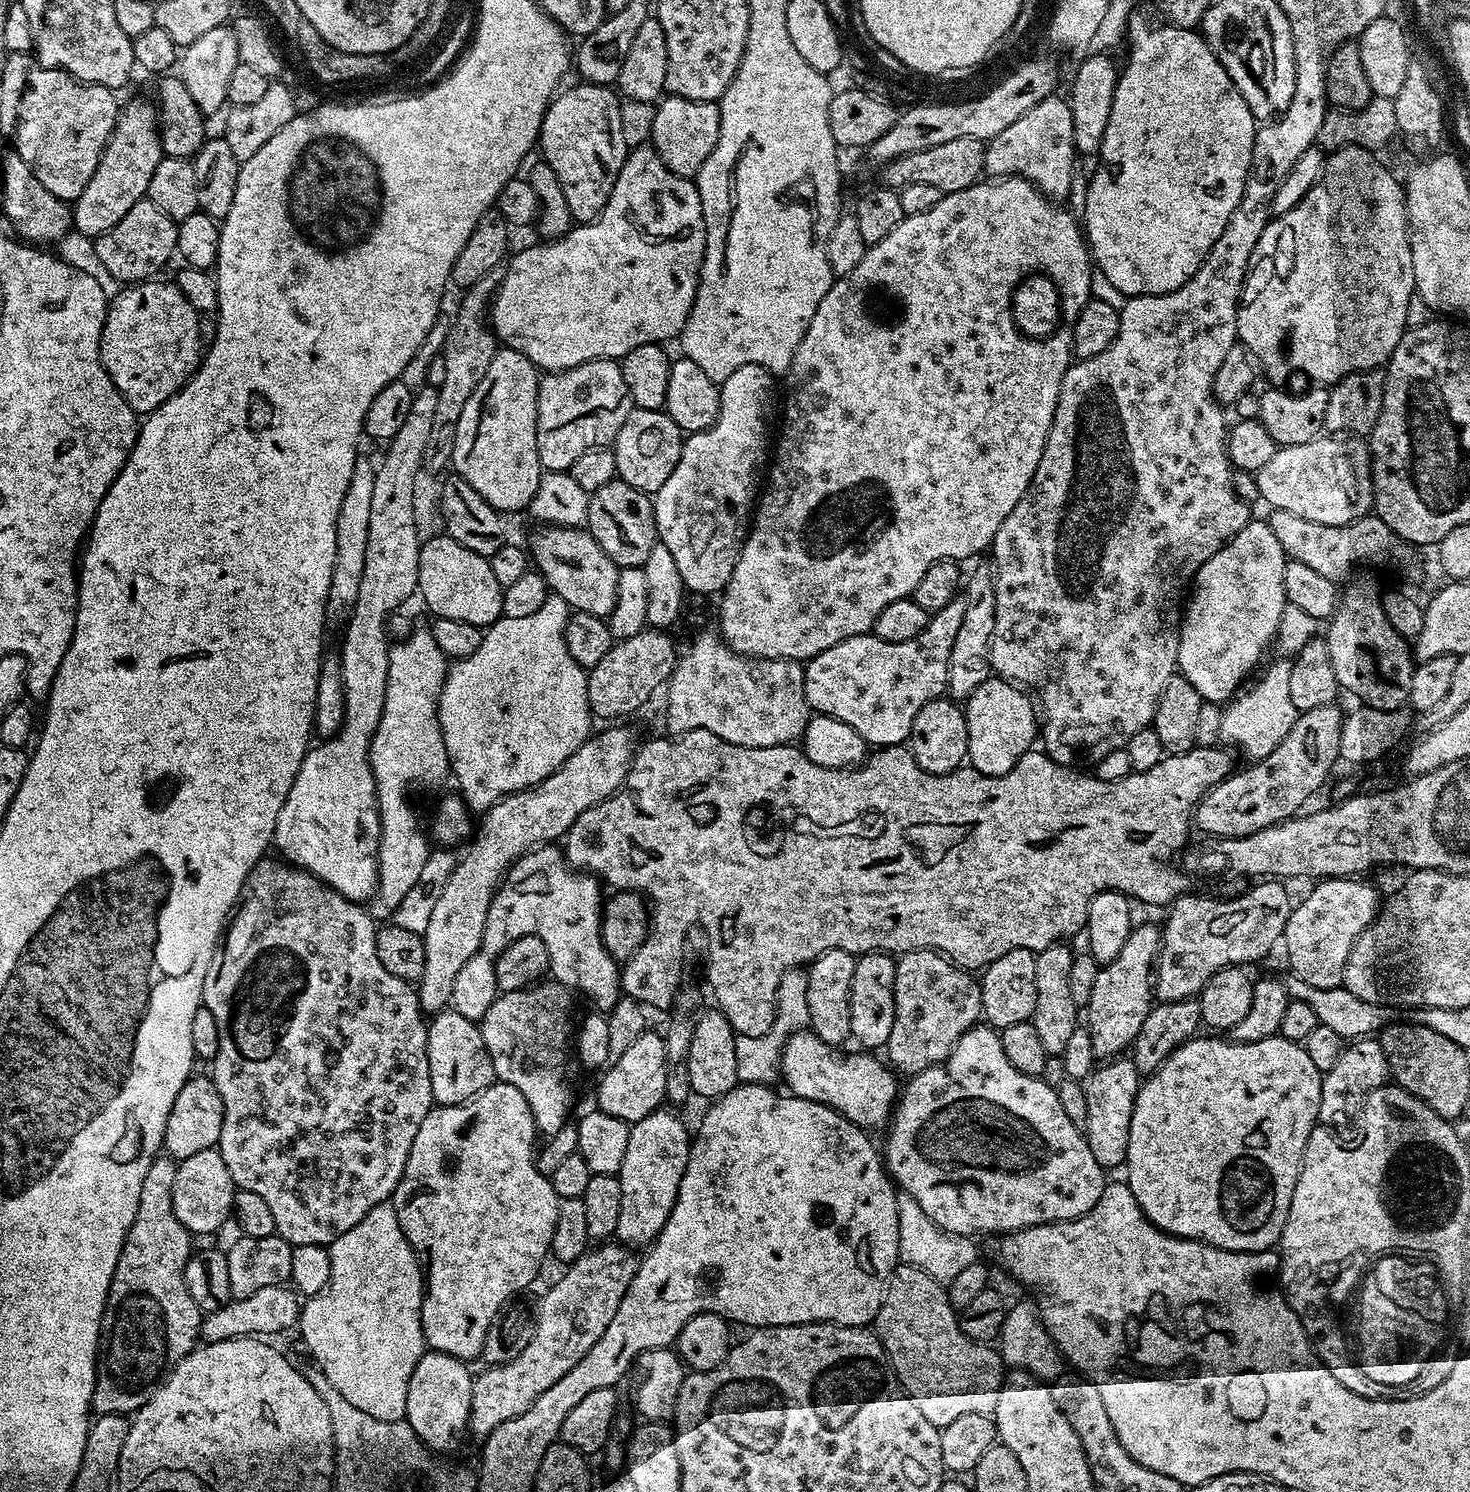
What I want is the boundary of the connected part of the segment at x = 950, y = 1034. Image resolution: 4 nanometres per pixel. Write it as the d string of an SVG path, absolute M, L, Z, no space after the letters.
M930 948L905 952L896 960L894 974L894 1030L886 1045L886 1060L897 1073L915 1074L943 1064L962 1034L977 1027L982 1020L982 994L977 977L971 971L952 963L947 956Z

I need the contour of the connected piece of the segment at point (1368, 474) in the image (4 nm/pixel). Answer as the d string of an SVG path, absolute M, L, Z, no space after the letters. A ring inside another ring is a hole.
M1321 434L1318 439L1302 442L1302 446L1277 447L1274 458L1255 472L1260 491L1260 500L1268 503L1269 509L1290 510L1298 518L1310 518L1310 522L1322 522L1326 526L1352 524L1358 518L1373 511L1372 502L1372 457L1367 443L1356 434Z

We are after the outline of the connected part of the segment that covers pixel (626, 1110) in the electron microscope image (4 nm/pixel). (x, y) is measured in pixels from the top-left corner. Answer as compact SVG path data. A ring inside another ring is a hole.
M645 1030L638 1038L634 1038L634 1042L630 1042L622 1058L607 1065L604 1074L596 1088L595 1107L610 1114L610 1118L622 1118L629 1126L646 1118L646 1114L655 1112L666 1100L663 1035L659 1031Z

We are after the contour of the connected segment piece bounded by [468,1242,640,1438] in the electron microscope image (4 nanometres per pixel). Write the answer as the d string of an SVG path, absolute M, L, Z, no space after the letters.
M604 1242L599 1246L589 1247L584 1255L567 1265L563 1269L564 1273L549 1286L548 1293L541 1298L540 1309L535 1309L536 1329L534 1338L530 1338L530 1346L526 1346L526 1350L522 1350L522 1354L518 1354L514 1362L485 1367L485 1372L473 1379L468 1432L480 1436L479 1438L486 1438L495 1428L502 1426L502 1422L510 1422L510 1418L526 1414L538 1394L550 1390L550 1386L554 1386L554 1382L558 1382L562 1374L570 1374L570 1370L574 1370L574 1366L582 1362L586 1350L590 1350L590 1346L594 1346L594 1342L602 1338L606 1326L610 1326L614 1313L618 1311L618 1302L622 1302L622 1294L626 1294L626 1286L630 1286L639 1265L637 1253L619 1242Z

